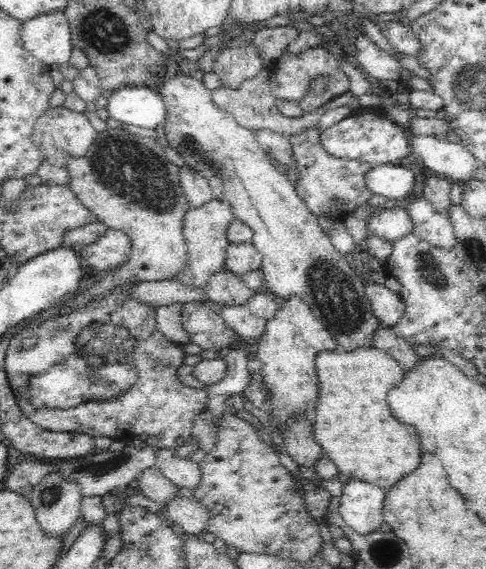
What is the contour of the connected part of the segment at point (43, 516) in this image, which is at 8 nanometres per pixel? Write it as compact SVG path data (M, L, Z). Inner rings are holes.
M52 471L30 491L36 520L46 535L63 536L80 517L82 487Z

